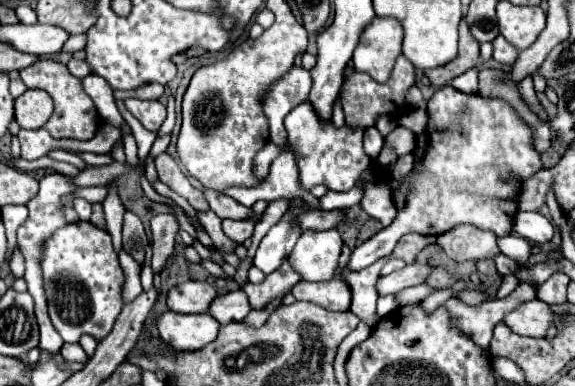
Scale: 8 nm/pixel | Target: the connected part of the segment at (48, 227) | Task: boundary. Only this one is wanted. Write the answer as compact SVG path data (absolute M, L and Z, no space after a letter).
M46 173L46 175L42 175L40 177L40 191L26 205L30 215L18 227L18 247L20 247L20 251L24 255L24 261L26 261L28 293L34 297L34 309L36 309L36 319L38 319L38 327L40 327L40 347L50 351L50 353L58 353L64 341L58 335L58 331L52 327L50 317L48 317L48 301L44 297L44 281L42 281L40 261L42 261L42 251L44 251L44 245L46 245L48 237L52 237L52 233L56 229L62 229L64 225L68 225L68 221L64 217L64 207L62 207L62 195L70 195L70 191L72 191L72 185L68 185L66 177L62 177L60 173Z

